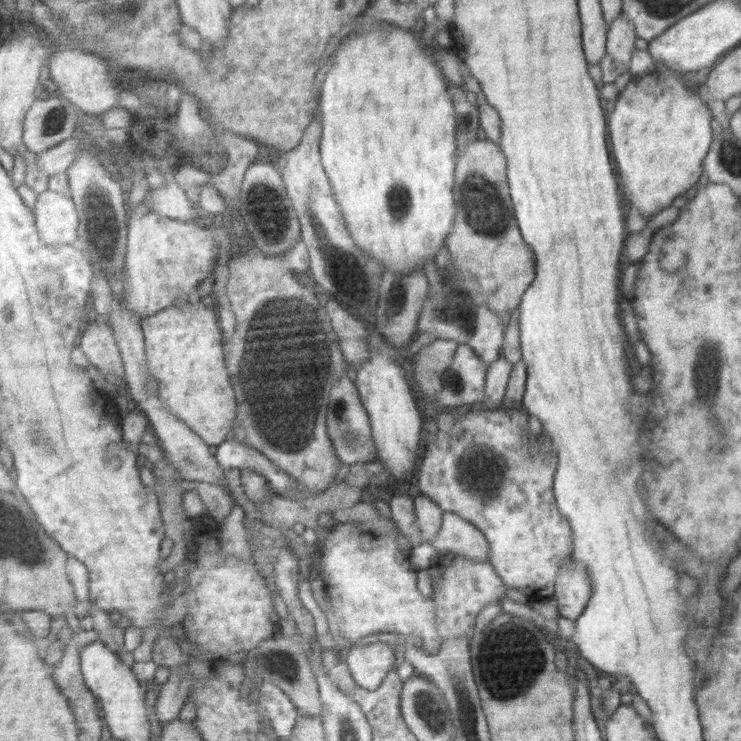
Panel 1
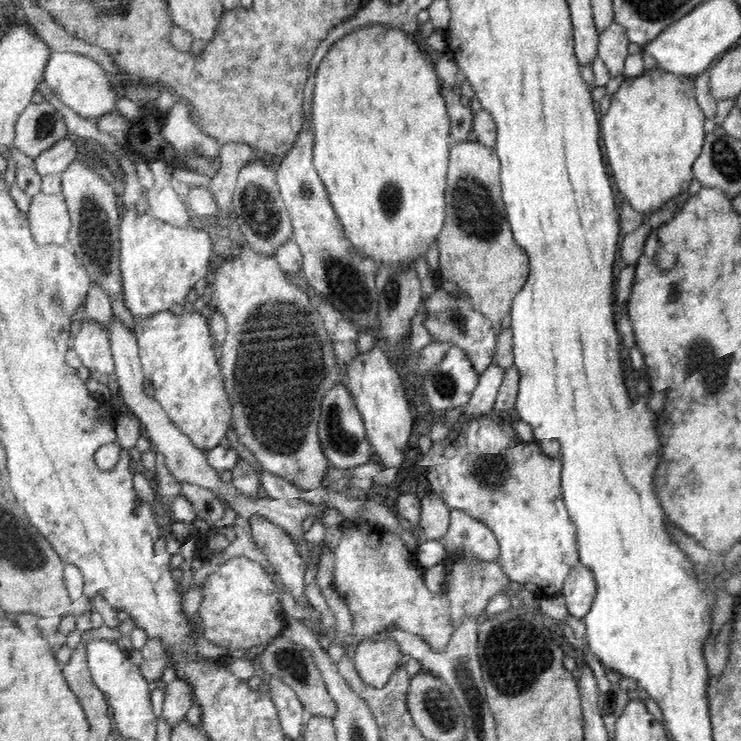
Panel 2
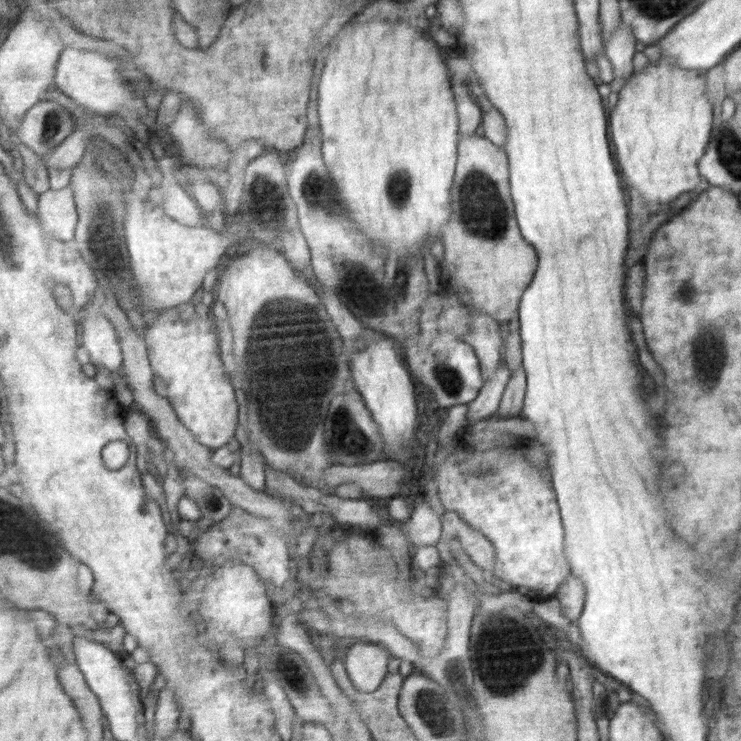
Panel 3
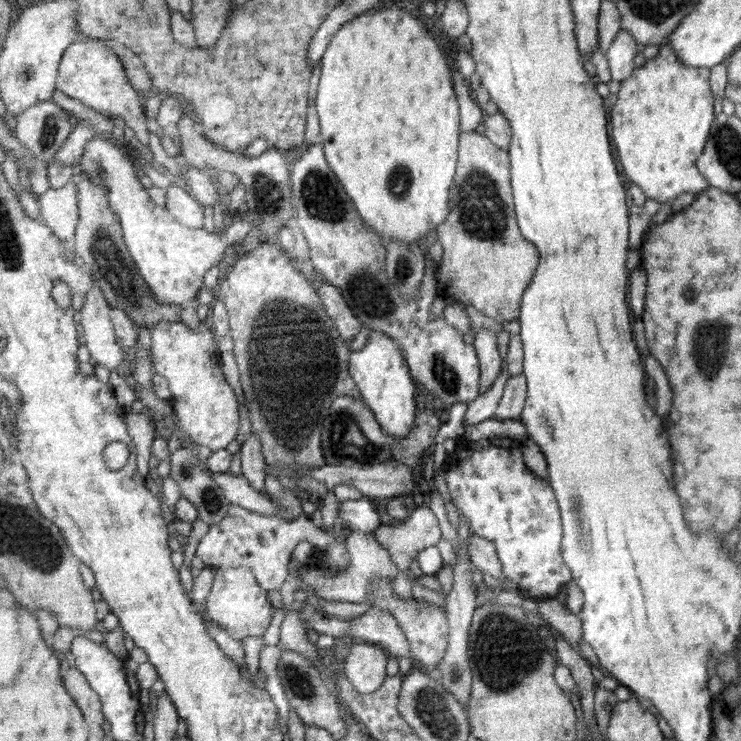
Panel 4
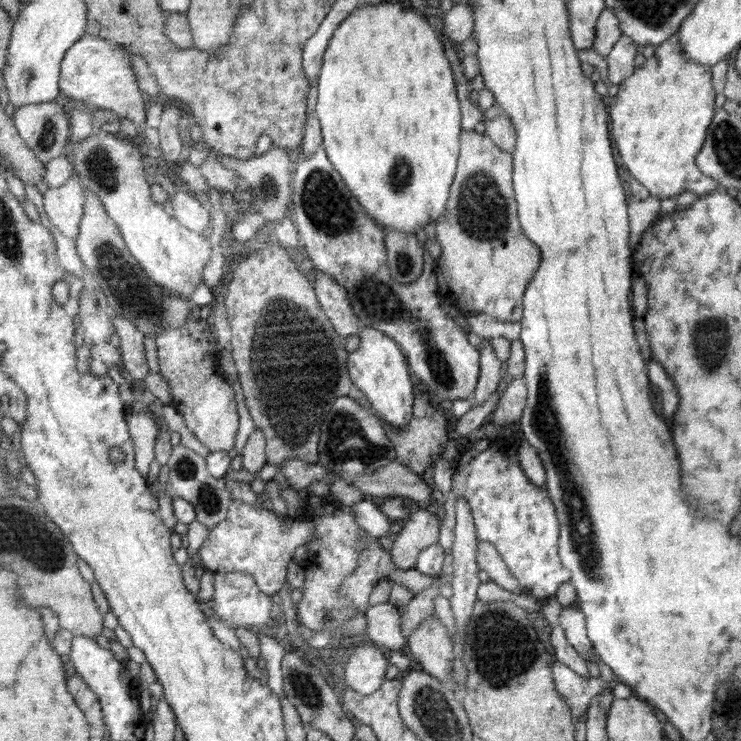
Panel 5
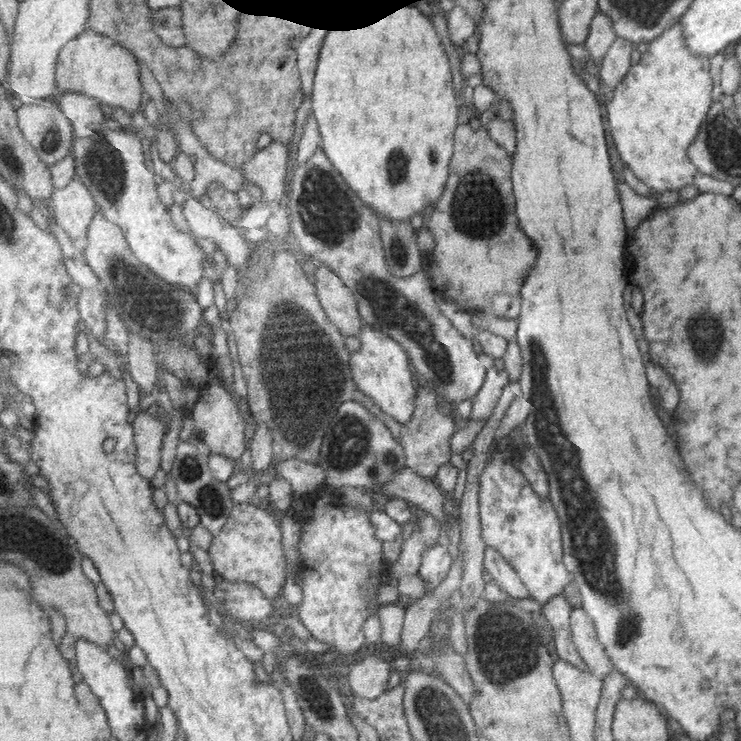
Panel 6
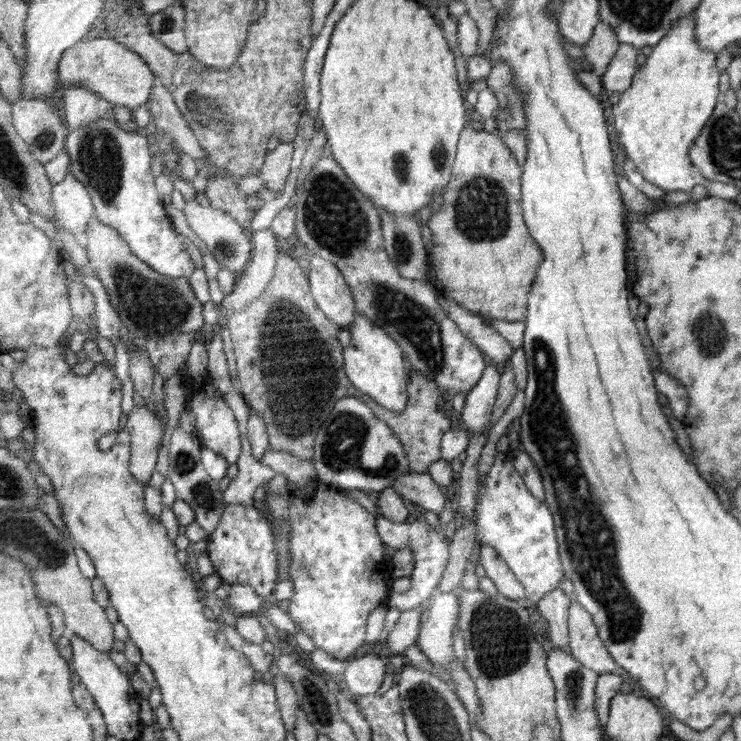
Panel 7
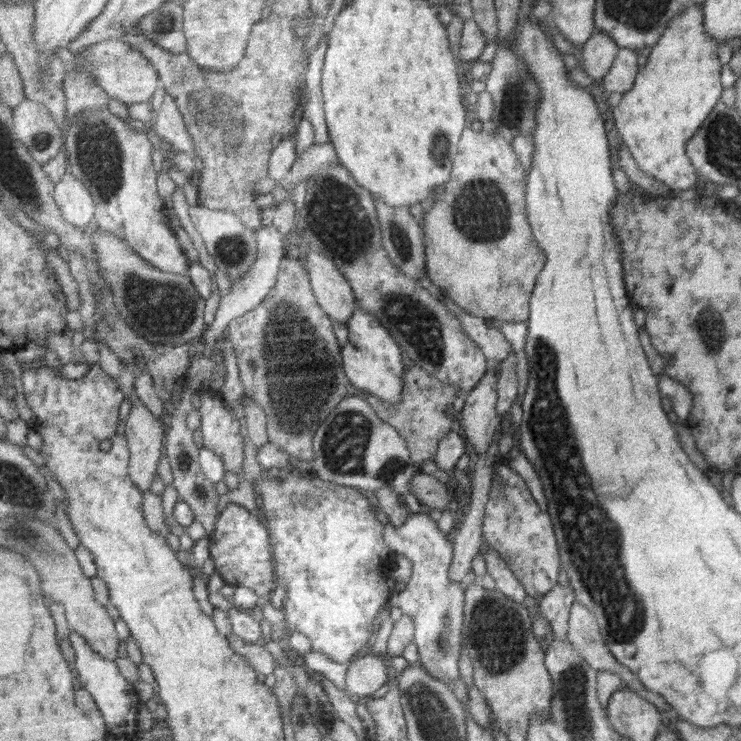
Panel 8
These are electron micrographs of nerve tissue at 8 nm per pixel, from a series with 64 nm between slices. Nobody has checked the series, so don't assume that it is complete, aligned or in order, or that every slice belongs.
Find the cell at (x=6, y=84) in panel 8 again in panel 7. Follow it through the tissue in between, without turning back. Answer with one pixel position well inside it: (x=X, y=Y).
(x=8, y=73)

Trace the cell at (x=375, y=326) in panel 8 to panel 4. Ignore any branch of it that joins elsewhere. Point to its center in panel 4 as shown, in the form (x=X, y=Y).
(x=384, y=377)

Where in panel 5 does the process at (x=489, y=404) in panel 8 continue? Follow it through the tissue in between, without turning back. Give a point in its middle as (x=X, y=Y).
(x=491, y=364)

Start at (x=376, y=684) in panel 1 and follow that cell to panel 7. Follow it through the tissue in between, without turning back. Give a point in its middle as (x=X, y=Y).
(x=365, y=676)

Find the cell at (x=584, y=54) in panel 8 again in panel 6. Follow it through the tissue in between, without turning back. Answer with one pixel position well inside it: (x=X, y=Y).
(x=601, y=33)

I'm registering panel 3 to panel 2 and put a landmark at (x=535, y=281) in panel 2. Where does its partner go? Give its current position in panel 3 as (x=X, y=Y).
(x=543, y=278)

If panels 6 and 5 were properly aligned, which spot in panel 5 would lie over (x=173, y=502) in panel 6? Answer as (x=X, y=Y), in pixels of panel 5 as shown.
(x=168, y=499)

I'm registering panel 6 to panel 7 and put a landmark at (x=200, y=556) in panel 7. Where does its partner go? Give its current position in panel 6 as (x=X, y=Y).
(x=205, y=559)

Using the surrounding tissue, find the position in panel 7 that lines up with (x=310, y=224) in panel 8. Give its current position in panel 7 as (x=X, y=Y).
(x=310, y=224)

